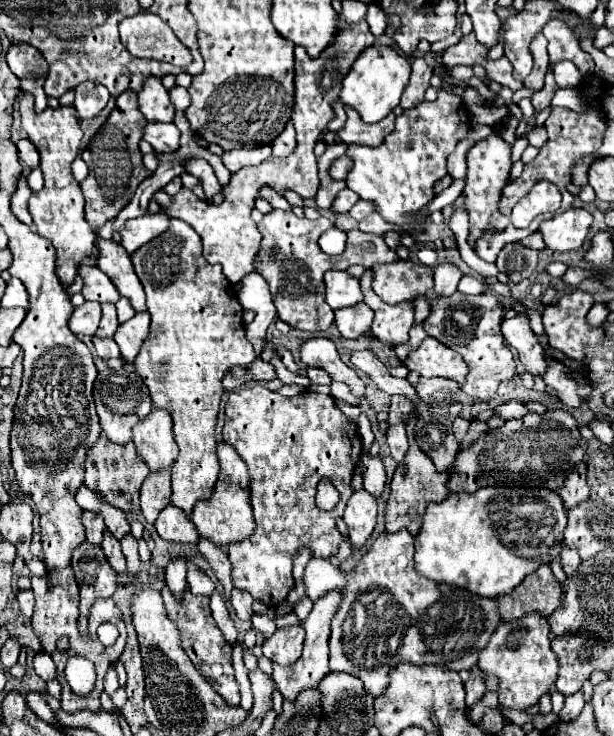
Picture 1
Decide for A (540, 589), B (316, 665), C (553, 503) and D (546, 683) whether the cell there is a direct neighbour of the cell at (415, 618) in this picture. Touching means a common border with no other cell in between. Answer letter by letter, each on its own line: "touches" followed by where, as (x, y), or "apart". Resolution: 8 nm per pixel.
A: touches (498, 609)
B: touches (330, 630)
C: touches (444, 582)
D: touches (487, 643)

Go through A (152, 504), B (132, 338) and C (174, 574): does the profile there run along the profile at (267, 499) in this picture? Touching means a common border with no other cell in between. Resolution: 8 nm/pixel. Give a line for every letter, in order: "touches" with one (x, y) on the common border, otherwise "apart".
A: apart
B: apart
C: apart

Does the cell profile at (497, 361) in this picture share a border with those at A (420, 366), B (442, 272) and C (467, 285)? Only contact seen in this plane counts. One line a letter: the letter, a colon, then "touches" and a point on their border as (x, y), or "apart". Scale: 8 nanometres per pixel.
A: touches (456, 351)
B: touches (446, 296)
C: touches (469, 294)

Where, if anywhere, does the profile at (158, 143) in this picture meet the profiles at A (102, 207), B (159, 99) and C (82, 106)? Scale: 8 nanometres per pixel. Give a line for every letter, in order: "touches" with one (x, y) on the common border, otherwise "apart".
A: touches (142, 130)
B: touches (159, 121)
C: apart

